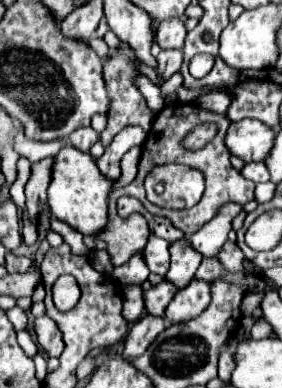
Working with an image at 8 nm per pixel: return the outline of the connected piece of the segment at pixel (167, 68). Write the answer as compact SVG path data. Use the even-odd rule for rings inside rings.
M161 50L159 56L157 56L157 62L159 62L157 74L167 80L181 68L181 64L183 64L183 50Z

